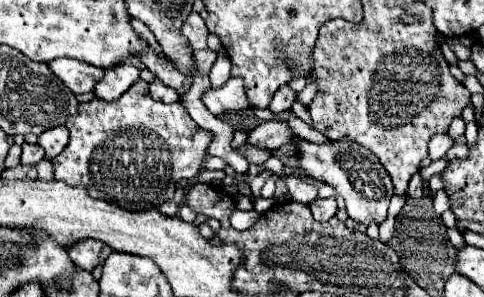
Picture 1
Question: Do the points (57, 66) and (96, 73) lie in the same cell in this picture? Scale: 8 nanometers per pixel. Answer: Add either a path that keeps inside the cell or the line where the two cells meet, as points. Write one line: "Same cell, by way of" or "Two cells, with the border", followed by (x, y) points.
Same cell, by way of (82, 68)

